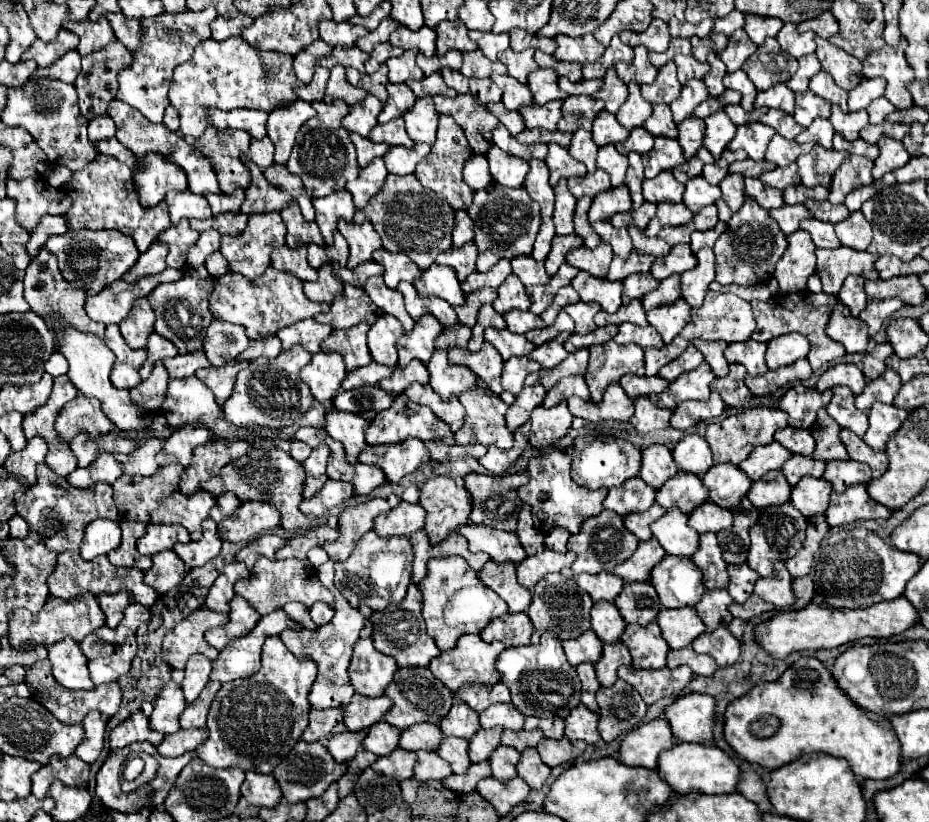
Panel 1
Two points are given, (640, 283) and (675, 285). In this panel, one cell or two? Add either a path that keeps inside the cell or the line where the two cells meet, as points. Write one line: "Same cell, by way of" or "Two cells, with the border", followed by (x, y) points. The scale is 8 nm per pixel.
Two cells, with the border (641, 299), (643, 299), (647, 294), (649, 294), (649, 292), (655, 290), (655, 288), (657, 288), (657, 286), (659, 285), (660, 281)

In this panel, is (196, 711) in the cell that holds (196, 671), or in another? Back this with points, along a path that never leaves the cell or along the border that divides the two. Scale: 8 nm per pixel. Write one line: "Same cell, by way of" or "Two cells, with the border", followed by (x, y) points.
Two cells, with the border (188, 705), (191, 702), (194, 702), (199, 697), (199, 694), (203, 691), (203, 688), (205, 688), (205, 686), (207, 686), (207, 684), (210, 681)

